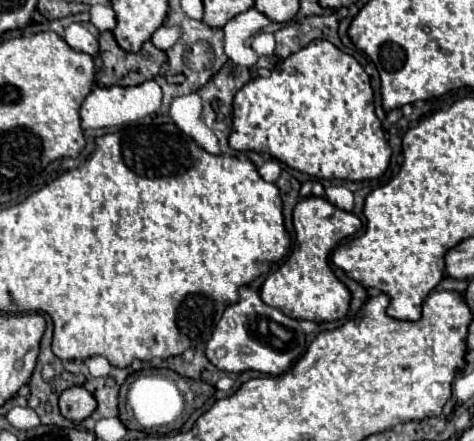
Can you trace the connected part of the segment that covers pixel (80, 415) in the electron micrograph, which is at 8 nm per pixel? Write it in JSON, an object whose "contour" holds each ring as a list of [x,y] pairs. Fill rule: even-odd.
{"contour":[[[68,388],[60,394],[60,412],[68,420],[82,422],[94,410],[96,410],[96,400],[84,388]]]}

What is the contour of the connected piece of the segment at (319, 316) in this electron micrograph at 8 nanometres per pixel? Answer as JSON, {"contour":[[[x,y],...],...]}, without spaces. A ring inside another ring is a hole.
{"contour":[[[308,196],[300,200],[292,214],[294,220],[294,248],[286,262],[266,278],[260,290],[260,298],[286,316],[296,320],[314,320],[314,322],[334,322],[346,316],[350,306],[348,288],[334,276],[328,266],[330,252],[348,236],[356,234],[362,222],[346,210],[332,206],[326,198]]]}

